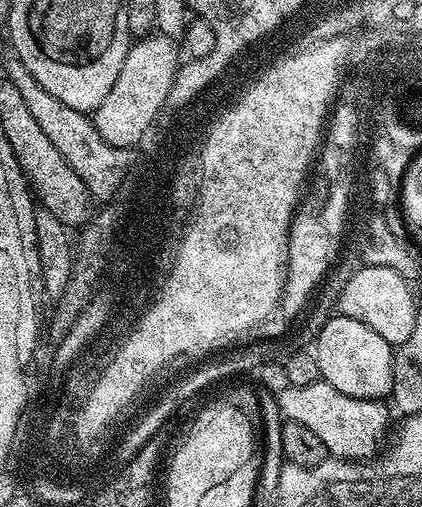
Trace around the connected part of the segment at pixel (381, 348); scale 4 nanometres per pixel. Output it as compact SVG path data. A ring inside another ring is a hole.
M334 314L323 323L312 341L312 353L319 367L321 379L328 386L336 386L348 398L385 401L392 393L394 381L394 348L376 334L376 330L348 318Z

